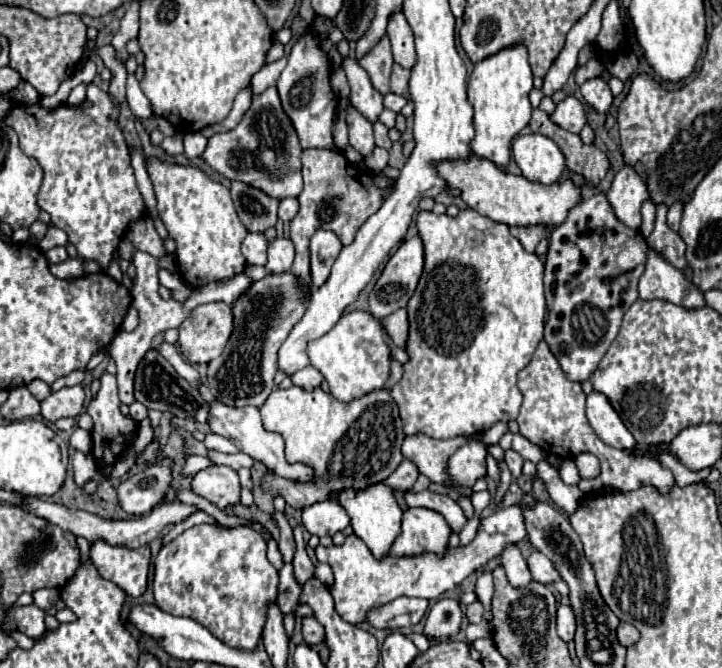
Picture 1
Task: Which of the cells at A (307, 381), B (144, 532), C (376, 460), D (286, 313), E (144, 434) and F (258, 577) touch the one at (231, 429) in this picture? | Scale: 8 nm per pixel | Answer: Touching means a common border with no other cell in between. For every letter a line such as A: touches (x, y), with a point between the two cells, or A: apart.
A: apart
B: apart
C: touches (285, 456)
D: touches (236, 406)
E: apart
F: apart

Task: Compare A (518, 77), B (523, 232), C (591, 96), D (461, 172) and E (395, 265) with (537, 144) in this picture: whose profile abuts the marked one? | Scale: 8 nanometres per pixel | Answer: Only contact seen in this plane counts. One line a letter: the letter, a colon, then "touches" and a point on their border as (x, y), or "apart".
A: touches (511, 145)
B: apart
C: apart
D: touches (537, 182)
E: apart

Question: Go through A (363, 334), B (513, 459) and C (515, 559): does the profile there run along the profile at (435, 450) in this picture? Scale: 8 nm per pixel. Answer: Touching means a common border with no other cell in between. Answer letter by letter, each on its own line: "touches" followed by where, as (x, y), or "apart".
A: apart
B: apart
C: apart

